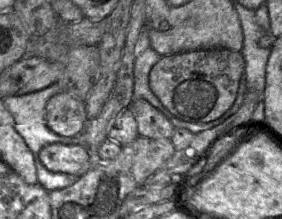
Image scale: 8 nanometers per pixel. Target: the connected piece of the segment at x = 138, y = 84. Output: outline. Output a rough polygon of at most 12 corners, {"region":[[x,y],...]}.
{"region":[[144,29],[135,45],[133,99],[175,118],[154,95],[149,74],[162,58]]}

